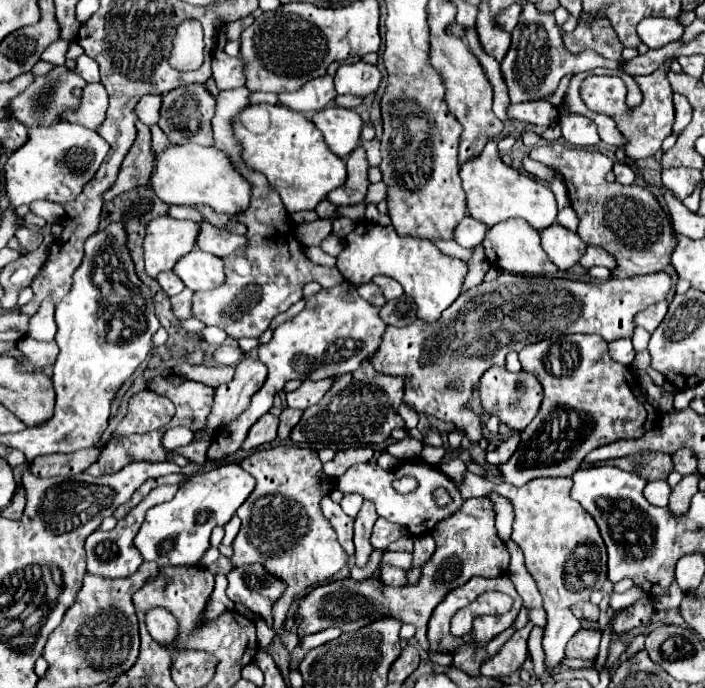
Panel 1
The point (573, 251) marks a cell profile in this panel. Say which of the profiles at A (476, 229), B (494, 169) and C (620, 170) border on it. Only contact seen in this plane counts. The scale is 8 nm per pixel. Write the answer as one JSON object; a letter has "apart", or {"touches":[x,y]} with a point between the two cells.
{"A":"apart","B":{"touches":[547,226]},"C":"apart"}

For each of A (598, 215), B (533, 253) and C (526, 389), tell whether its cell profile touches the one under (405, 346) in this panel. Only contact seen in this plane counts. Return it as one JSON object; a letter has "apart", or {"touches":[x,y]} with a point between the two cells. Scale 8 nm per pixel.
{"A":{"touches":[638,274]},"B":{"touches":[527,275]},"C":{"touches":[483,374]}}

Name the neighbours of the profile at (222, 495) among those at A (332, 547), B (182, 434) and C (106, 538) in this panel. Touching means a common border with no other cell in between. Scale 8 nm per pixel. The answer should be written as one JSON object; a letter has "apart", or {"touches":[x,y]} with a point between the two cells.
{"A":{"touches":[252,489]},"B":"apart","C":{"touches":[137,532]}}

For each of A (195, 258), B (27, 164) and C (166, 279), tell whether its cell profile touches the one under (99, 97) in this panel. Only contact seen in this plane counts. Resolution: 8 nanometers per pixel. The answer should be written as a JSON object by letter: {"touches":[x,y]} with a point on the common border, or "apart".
{"A":"apart","B":{"touches":[81,124]},"C":"apart"}

